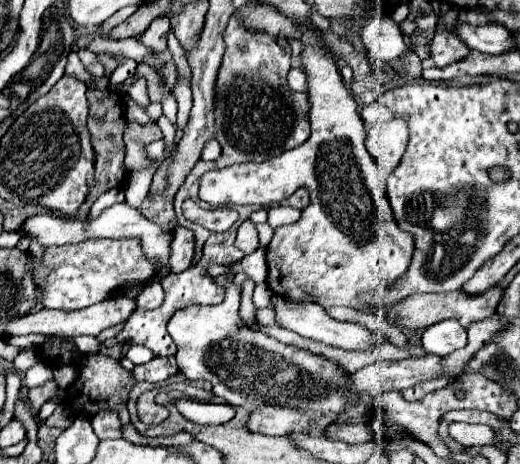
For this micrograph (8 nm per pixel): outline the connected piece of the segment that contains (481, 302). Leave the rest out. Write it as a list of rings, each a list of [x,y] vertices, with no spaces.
[[[494,285],[490,291],[484,291],[482,295],[466,295],[462,289],[458,291],[446,291],[446,293],[422,293],[422,295],[410,295],[404,301],[392,305],[384,313],[396,319],[398,325],[408,327],[408,329],[426,329],[434,323],[440,323],[444,319],[456,319],[464,329],[468,329],[472,323],[482,321],[490,315],[494,315],[498,301],[502,299],[502,287]]]

